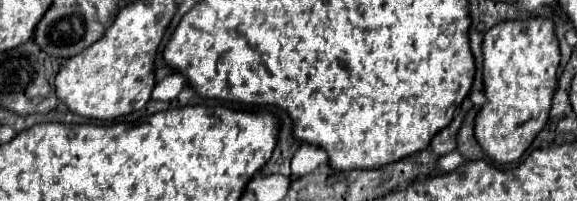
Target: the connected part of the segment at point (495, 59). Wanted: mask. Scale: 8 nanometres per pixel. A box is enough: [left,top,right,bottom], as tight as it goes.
[475,18,559,164]

